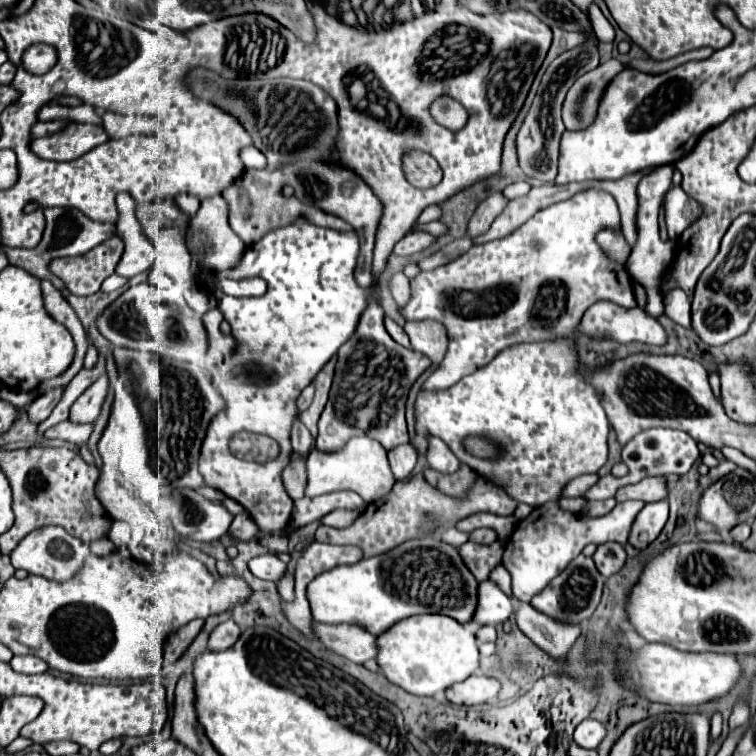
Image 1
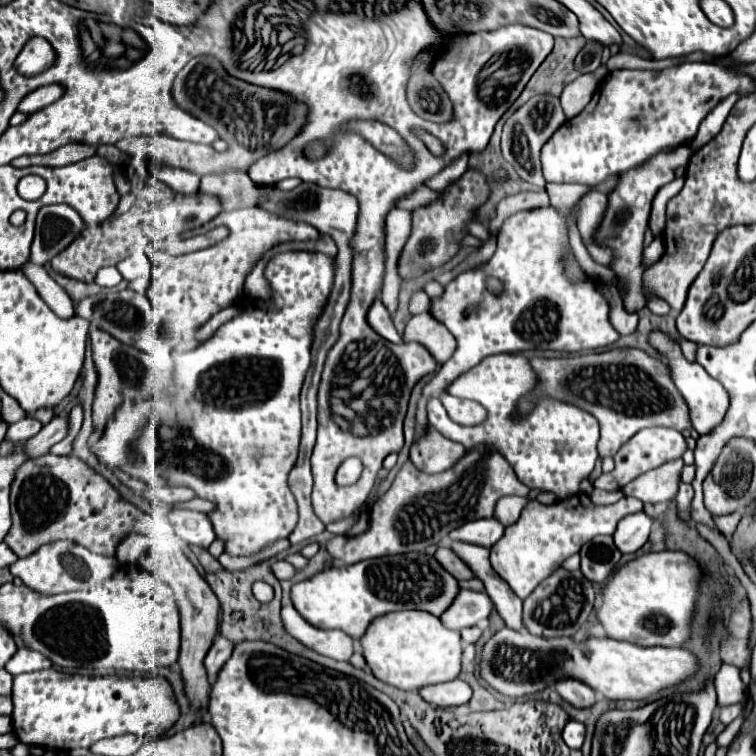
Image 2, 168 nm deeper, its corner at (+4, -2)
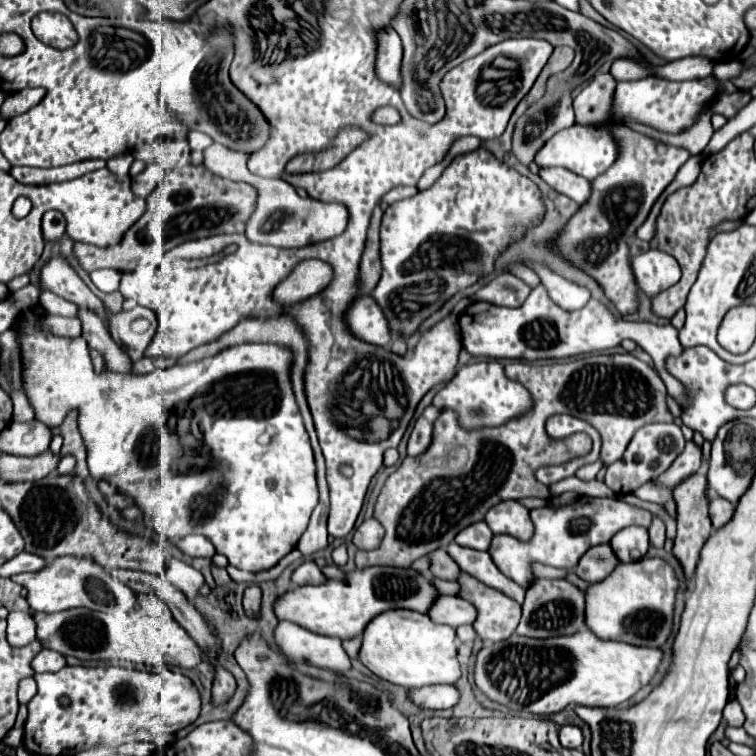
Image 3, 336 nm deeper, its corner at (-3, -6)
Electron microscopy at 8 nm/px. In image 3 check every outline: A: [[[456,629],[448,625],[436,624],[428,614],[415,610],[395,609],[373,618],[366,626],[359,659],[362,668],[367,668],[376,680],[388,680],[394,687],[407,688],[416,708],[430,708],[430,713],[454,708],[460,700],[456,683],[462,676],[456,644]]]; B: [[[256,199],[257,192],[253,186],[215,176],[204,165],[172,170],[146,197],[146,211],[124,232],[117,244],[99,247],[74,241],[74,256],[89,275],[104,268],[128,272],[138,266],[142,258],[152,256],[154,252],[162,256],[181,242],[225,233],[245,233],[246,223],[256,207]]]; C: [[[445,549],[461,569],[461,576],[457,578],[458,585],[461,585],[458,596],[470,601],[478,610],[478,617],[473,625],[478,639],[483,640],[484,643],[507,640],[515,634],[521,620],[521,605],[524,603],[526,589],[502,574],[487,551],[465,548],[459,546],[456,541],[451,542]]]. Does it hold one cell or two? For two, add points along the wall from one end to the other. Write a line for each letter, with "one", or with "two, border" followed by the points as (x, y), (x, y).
A: two, border (454, 685), (429, 684), (409, 691)
B: one
C: two, border (461, 573), (466, 571), (483, 583), (501, 591), (520, 605)

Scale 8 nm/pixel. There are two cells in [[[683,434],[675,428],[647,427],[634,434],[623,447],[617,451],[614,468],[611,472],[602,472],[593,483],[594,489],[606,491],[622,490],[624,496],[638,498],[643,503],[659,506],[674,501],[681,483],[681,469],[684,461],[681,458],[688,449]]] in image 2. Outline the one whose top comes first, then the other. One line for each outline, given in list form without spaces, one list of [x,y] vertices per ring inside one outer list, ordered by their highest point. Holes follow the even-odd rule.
[[[647,427],[642,428],[640,432],[634,434],[630,440],[627,440],[623,447],[617,451],[614,460],[614,468],[611,472],[602,472],[593,483],[594,489],[606,491],[622,490],[626,484],[631,483],[640,474],[646,474],[649,470],[659,468],[665,462],[671,462],[681,458],[685,450],[688,449],[683,434],[675,428],[668,427]]]
[[[682,458],[665,462],[659,468],[640,474],[631,483],[626,484],[622,491],[624,496],[638,498],[643,503],[659,506],[674,501],[681,483],[681,469],[684,467]]]

